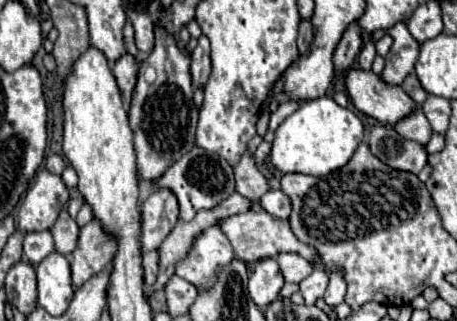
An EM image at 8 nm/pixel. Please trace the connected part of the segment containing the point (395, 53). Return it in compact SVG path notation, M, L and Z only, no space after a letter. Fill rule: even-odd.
M397 22L389 30L378 30L372 33L371 41L375 43L385 34L389 34L393 38L393 46L385 58L387 64L385 64L385 70L381 76L387 84L401 84L405 80L405 76L409 72L413 72L413 66L419 58L419 42L415 42L415 38L409 34L409 30L403 22Z

